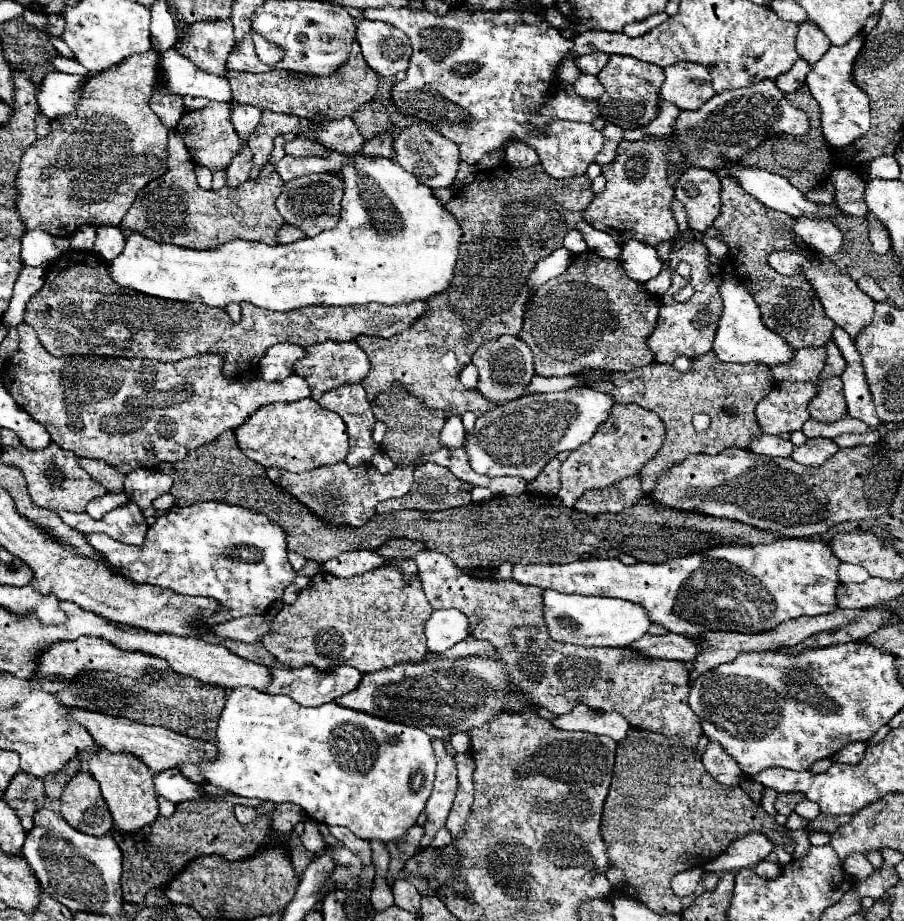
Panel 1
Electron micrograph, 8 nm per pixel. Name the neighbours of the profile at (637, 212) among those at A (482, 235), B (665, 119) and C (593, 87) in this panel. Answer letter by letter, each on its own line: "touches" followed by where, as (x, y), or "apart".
A: touches (587, 206)
B: touches (646, 139)
C: apart

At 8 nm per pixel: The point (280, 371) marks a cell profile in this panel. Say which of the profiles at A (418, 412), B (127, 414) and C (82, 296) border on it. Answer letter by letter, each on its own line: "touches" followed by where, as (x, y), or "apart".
A: apart
B: touches (273, 380)
C: touches (279, 343)

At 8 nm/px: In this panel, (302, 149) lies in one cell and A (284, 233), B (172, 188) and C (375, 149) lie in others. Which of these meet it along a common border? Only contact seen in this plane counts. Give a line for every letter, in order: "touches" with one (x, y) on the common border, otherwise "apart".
A: apart
B: touches (284, 143)
C: apart

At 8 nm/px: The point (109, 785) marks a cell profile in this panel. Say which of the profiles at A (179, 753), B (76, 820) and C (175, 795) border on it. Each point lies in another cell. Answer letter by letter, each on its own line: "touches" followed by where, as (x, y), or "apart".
A: touches (129, 753)
B: touches (103, 797)
C: touches (154, 786)

